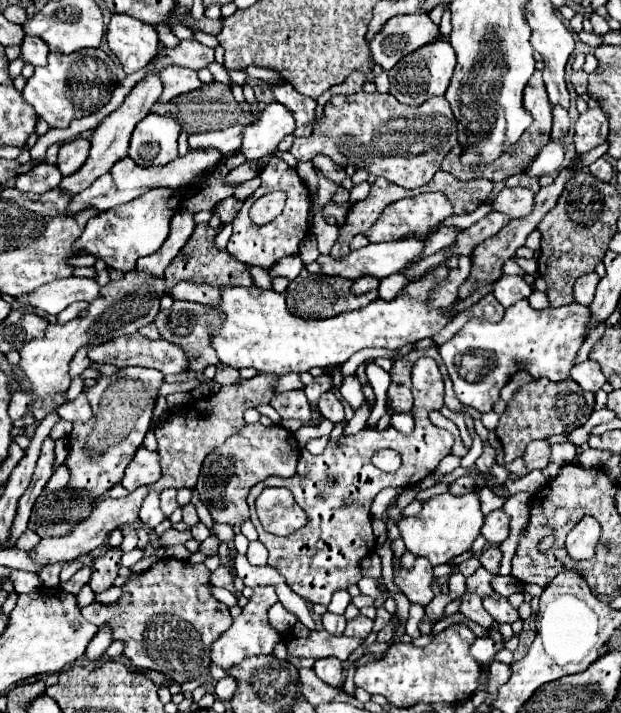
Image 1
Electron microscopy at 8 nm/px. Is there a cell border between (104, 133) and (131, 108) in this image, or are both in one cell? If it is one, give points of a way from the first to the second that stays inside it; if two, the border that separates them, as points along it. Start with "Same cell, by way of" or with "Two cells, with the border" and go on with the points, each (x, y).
Same cell, by way of (118, 121)

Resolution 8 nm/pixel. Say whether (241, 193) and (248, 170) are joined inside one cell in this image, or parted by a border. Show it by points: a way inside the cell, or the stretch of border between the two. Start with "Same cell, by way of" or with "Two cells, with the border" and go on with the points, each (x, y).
Two cells, with the border (236, 186), (242, 182), (252, 180), (256, 178), (258, 175), (260, 175)

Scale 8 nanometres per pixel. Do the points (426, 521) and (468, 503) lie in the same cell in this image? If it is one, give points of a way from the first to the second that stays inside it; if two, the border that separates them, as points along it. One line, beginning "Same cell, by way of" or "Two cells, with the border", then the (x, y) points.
Same cell, by way of (459, 514)

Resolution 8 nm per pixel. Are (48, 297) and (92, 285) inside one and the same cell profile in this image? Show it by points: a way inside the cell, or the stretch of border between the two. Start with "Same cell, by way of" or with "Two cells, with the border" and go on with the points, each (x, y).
Same cell, by way of (59, 294)

